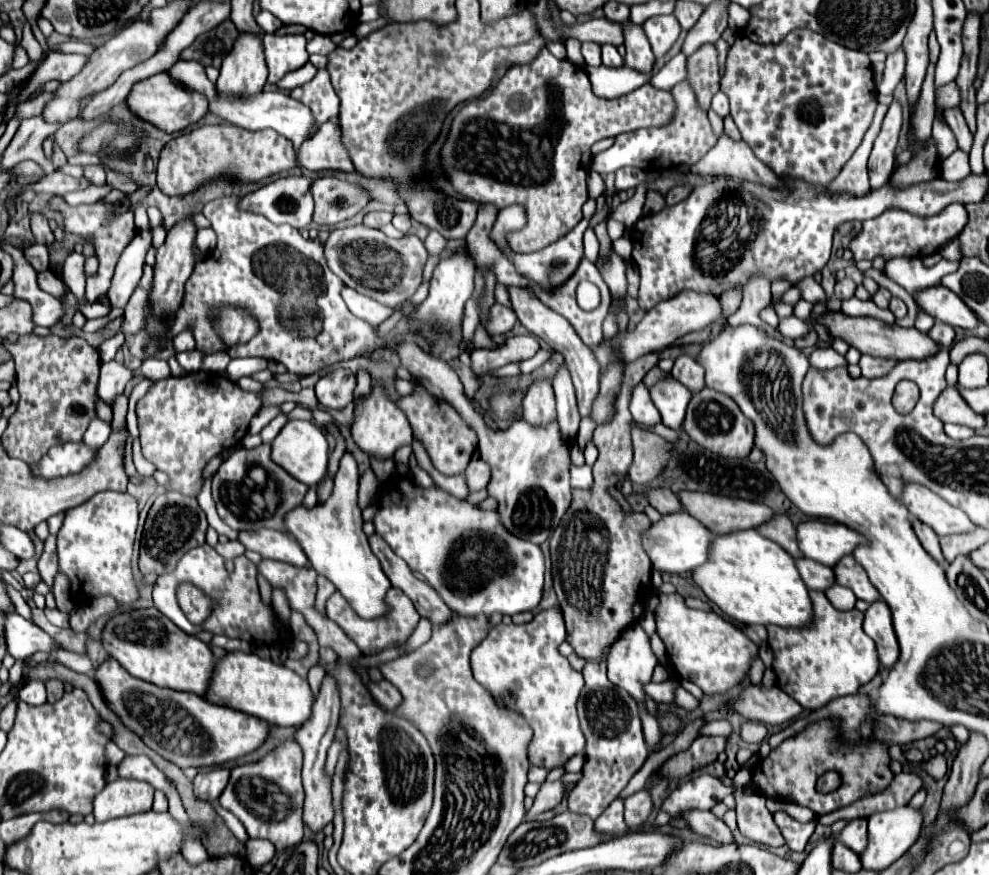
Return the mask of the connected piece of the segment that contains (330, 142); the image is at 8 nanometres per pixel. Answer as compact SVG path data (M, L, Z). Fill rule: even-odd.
M327 121L321 125L315 137L307 139L299 153L297 161L301 167L307 171L325 171L325 169L335 169L335 171L353 171L353 163L341 143L341 131L335 121Z

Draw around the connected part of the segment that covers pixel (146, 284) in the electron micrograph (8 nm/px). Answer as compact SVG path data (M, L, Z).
M145 263L145 271L143 271L143 277L135 289L135 293L131 295L129 303L125 305L125 321L123 321L123 333L135 333L135 331L141 331L145 323L145 311L147 311L147 297L149 295L149 287L151 287L151 279L153 279L153 273L151 273L151 265Z

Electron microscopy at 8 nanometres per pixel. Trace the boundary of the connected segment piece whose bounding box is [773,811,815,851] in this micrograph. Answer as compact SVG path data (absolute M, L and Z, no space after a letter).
M775 811L773 817L775 817L775 823L779 825L779 829L785 837L787 847L793 851L803 851L813 829L815 829L815 821L813 823L799 823L791 815L787 815L785 811Z

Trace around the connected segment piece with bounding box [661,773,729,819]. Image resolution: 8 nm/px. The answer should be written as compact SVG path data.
M699 773L691 781L683 781L661 805L661 811L665 811L671 819L679 819L685 815L685 811L707 811L713 809L723 797L729 793L729 789L713 775Z

